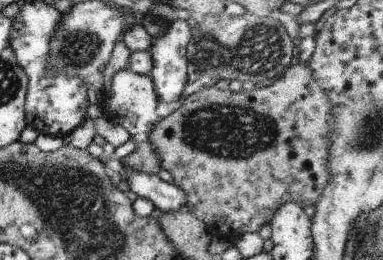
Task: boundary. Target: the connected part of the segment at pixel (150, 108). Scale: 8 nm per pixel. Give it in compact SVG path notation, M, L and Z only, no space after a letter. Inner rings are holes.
M127 69L119 70L114 74L110 90L107 93L104 92L103 98L98 103L102 113L124 128L130 137L152 132L154 124L159 120L155 110L157 105L158 100L150 76L135 74Z

